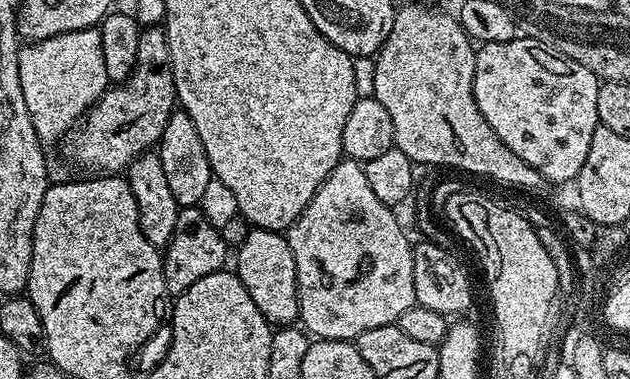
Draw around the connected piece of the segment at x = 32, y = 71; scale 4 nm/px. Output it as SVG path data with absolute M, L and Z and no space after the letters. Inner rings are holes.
M98 27L57 34L23 46L20 50L20 78L39 139L58 141L67 136L109 87Z

